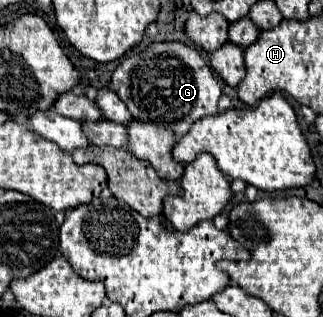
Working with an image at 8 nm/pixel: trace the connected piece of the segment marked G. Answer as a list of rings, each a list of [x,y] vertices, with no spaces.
[[[155,42],[147,50],[131,54],[113,72],[111,90],[127,104],[127,108],[135,120],[161,124],[167,130],[175,132],[179,138],[183,138],[183,134],[187,134],[191,130],[193,122],[197,122],[199,118],[205,118],[207,114],[219,114],[217,102],[221,98],[221,84],[219,84],[215,72],[193,46],[183,44],[183,42]]]

